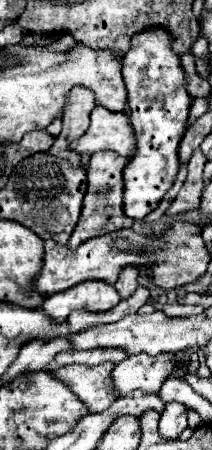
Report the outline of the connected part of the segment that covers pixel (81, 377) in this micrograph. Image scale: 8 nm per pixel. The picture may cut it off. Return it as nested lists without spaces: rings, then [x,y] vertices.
[[[72,364],[50,370],[50,376],[72,388],[72,392],[86,404],[88,412],[102,412],[116,400],[116,396],[112,396],[112,384],[108,384],[108,372],[112,372],[112,364]]]

